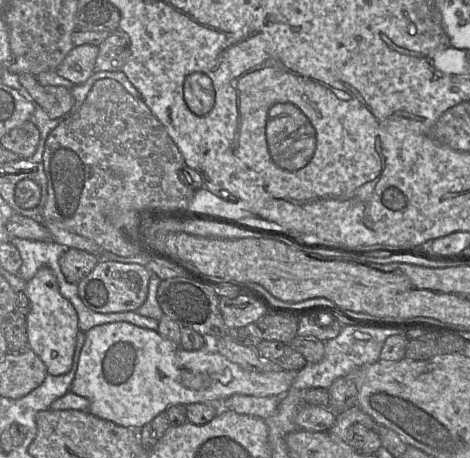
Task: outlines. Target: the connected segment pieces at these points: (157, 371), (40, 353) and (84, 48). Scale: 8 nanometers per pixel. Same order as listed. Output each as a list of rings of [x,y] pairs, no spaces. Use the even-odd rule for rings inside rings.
[[[112,322],[95,326],[86,332],[70,392],[88,399],[88,412],[92,415],[124,428],[140,430],[175,405],[220,405],[229,397],[238,394],[254,397],[285,396],[293,384],[296,373],[286,370],[271,373],[249,372],[214,351],[211,340],[206,339],[206,344],[200,350],[187,351],[171,340],[164,339],[157,331],[128,322]]]
[[[47,266],[37,271],[26,283],[23,292],[30,301],[30,311],[26,315],[28,348],[42,360],[49,375],[67,374],[72,369],[76,337],[79,332],[78,315],[74,307],[61,295],[55,274]]]
[[[82,44],[75,46],[55,72],[74,85],[83,84],[94,72],[98,52],[99,48],[96,45]]]

